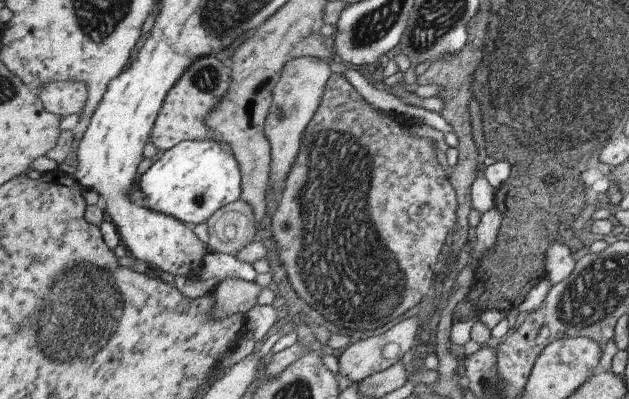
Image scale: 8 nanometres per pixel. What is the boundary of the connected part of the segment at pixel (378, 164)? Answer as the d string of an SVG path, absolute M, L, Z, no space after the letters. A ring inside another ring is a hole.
M332 73L332 75L329 77L329 80L325 83L324 91L321 95L320 103L318 104L318 109L316 110L315 114L313 115L313 118L310 120L310 124L307 128L307 130L303 133L300 147L298 148L298 153L296 154L295 160L293 161L293 164L291 165L291 168L289 169L289 172L287 173L287 176L284 180L285 186L282 188L282 193L280 199L280 203L278 204L278 207L276 209L275 214L272 217L272 233L275 238L275 242L277 243L277 246L279 247L279 253L281 262L283 264L283 267L287 271L288 274L288 280L293 285L293 288L295 292L298 294L299 298L301 300L304 300L309 304L309 306L313 306L315 310L322 313L322 315L329 320L329 322L332 322L333 324L337 325L339 329L341 330L375 330L375 328L379 328L381 326L385 326L387 322L391 322L391 320L395 320L395 318L399 318L401 314L405 314L407 310L411 310L413 306L417 306L421 302L421 299L425 296L433 296L433 288L434 288L434 282L435 282L435 274L433 273L433 265L439 260L439 252L441 252L441 249L444 248L444 245L446 244L446 241L448 240L447 233L449 230L451 230L452 226L455 226L455 223L457 221L455 216L455 210L457 208L457 197L456 192L454 191L454 188L451 186L450 180L448 179L448 172L441 166L441 164L436 160L435 156L435 149L437 147L427 139L423 138L413 138L411 137L405 126L403 126L403 118L393 118L392 116L387 115L385 113L383 116L381 114L374 112L373 109L371 109L371 105L367 103L367 101L364 101L363 97L357 93L357 88L353 87L353 84L350 84L347 82L347 80L342 77L339 73ZM291 172L307 172L307 182L303 182L301 184L301 192L299 194L295 194L295 192L291 192Z

